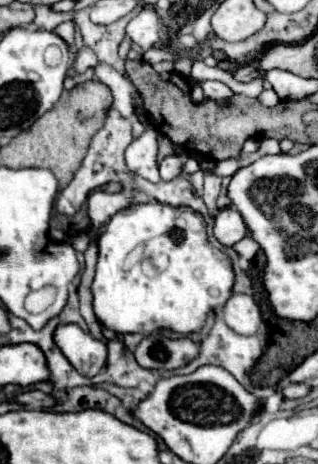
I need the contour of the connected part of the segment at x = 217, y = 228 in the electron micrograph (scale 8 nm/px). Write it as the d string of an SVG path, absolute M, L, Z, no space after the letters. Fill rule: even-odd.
M222 208L220 214L214 218L214 236L224 246L234 246L238 240L246 236L246 224L238 210Z

